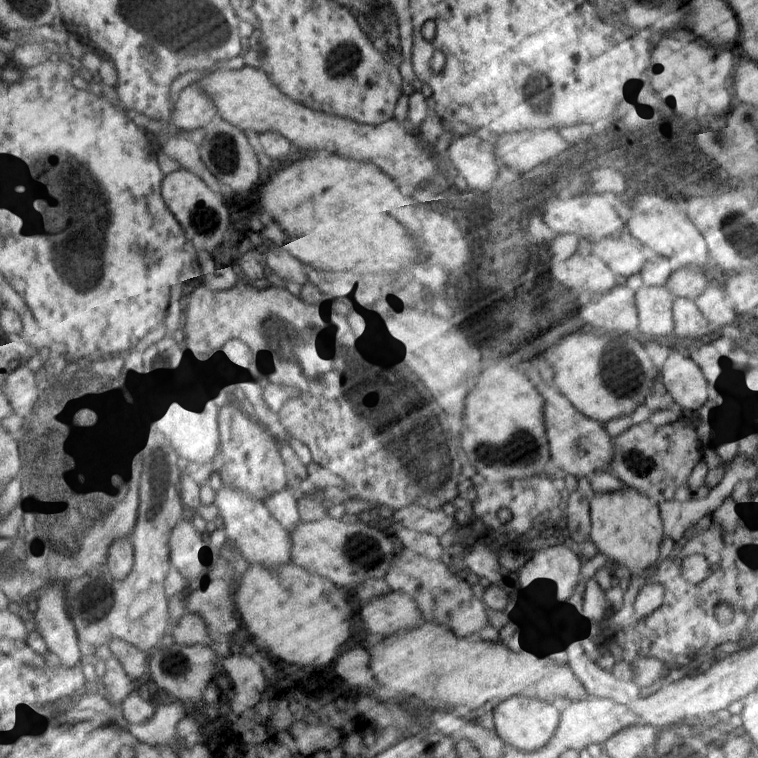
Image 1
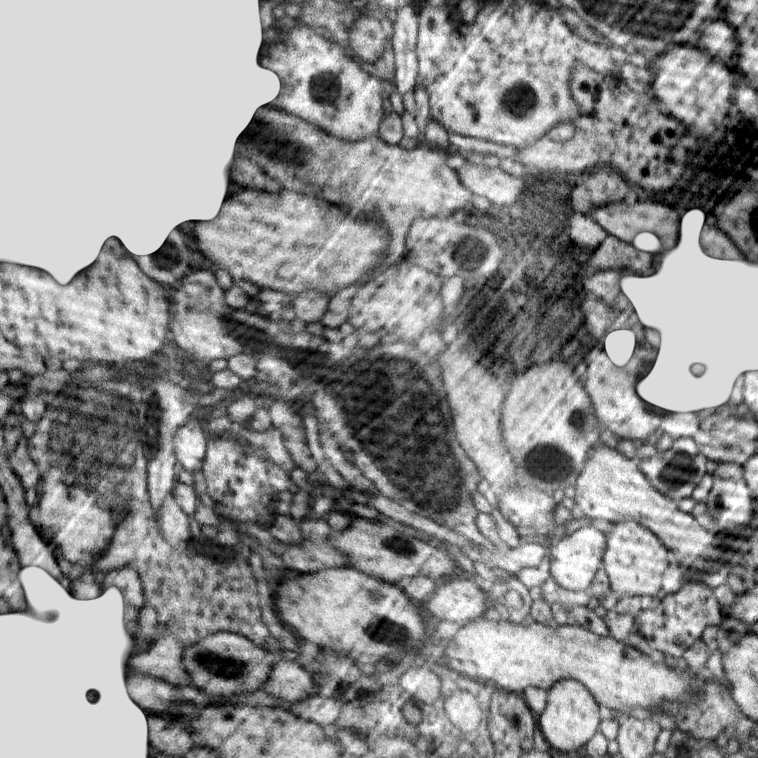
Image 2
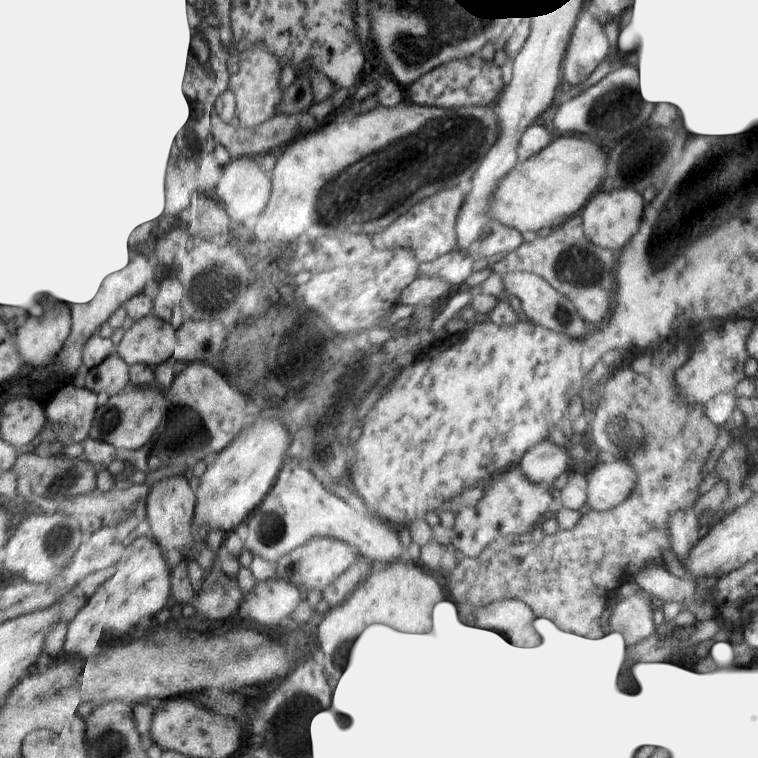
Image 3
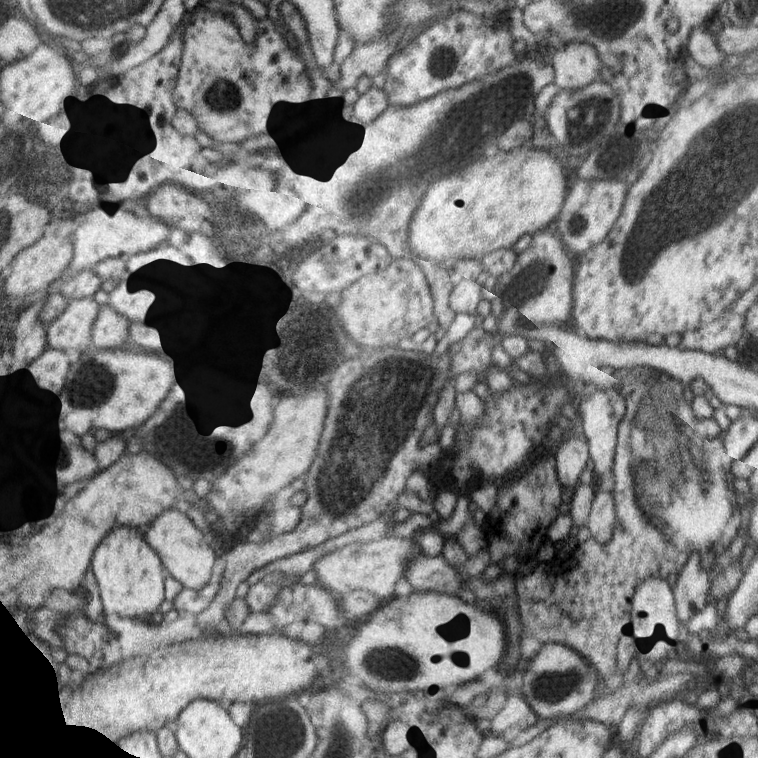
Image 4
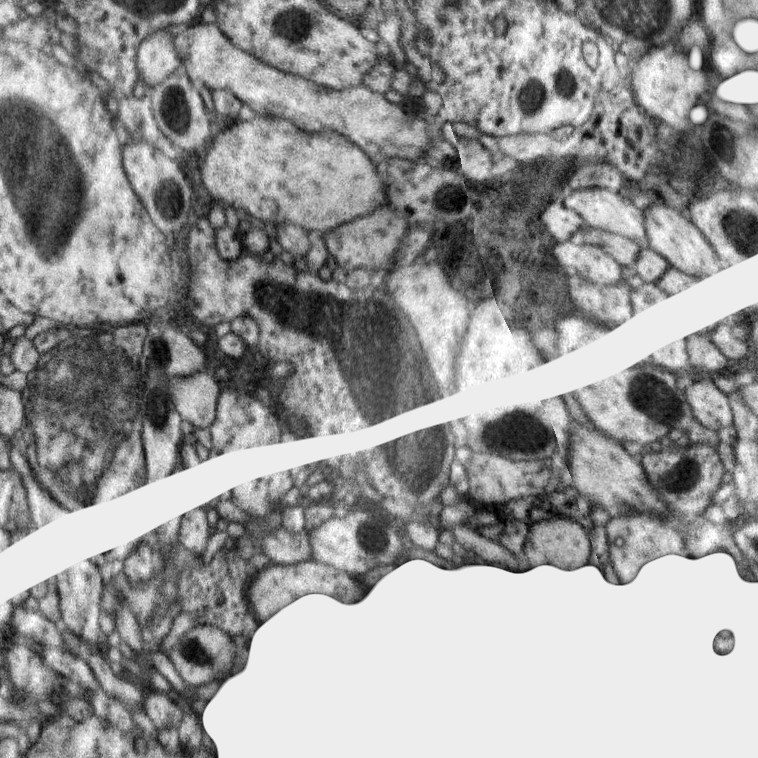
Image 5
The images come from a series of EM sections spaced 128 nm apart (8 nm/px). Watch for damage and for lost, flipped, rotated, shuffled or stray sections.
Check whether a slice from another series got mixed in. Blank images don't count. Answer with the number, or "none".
none

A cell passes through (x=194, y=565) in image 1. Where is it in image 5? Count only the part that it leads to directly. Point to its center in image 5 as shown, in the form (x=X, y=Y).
(x=193, y=530)

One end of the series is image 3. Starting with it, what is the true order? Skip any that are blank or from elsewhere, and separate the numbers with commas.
3, 4, 2, 5, 1

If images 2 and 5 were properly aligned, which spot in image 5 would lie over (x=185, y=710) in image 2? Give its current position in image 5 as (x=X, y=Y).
(x=179, y=697)

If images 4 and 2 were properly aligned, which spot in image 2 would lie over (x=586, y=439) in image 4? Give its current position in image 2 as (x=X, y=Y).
(x=176, y=444)

